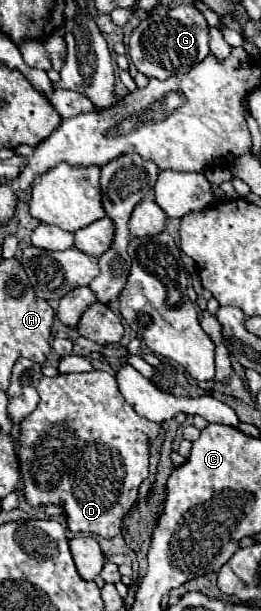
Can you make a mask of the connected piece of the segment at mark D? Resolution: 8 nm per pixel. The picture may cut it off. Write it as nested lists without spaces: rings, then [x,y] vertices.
[[[90,371],[90,373],[68,373],[68,375],[58,375],[58,377],[42,377],[38,387],[36,387],[38,395],[40,395],[40,403],[36,407],[36,411],[32,415],[28,415],[28,419],[24,419],[24,423],[20,425],[20,451],[18,451],[18,459],[20,459],[20,471],[24,477],[24,491],[22,495],[26,497],[26,501],[32,507],[38,505],[62,505],[68,517],[68,527],[74,533],[94,533],[106,539],[112,539],[114,535],[120,533],[122,529],[122,519],[124,515],[132,509],[132,505],[136,503],[138,497],[138,489],[142,485],[142,481],[148,477],[148,443],[158,437],[160,433],[160,425],[152,423],[144,417],[140,417],[122,397],[122,393],[118,391],[118,383],[116,377],[106,373],[106,371]]]

